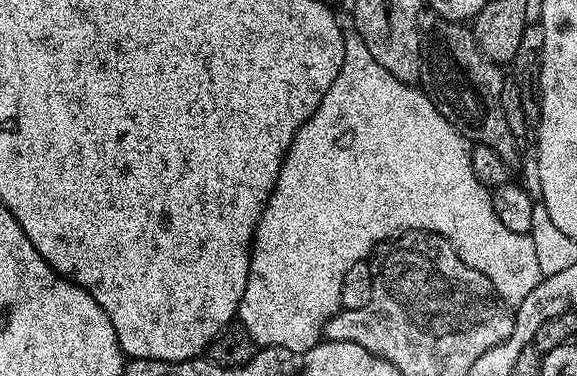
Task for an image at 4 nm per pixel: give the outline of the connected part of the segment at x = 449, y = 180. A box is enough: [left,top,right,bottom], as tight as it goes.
[237,33,543,357]

